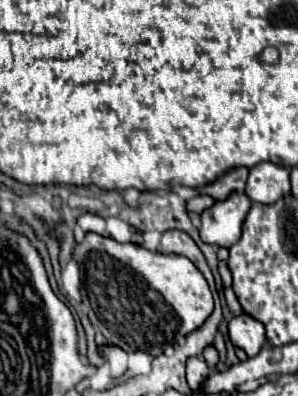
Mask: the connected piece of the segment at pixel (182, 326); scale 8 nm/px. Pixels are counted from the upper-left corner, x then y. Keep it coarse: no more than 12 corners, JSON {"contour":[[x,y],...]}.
{"contour":[[85,233],[89,319],[123,351],[161,355],[211,315],[183,255]]}

